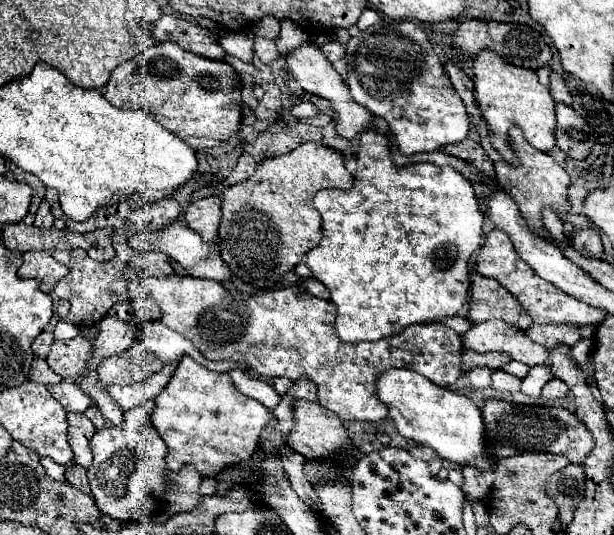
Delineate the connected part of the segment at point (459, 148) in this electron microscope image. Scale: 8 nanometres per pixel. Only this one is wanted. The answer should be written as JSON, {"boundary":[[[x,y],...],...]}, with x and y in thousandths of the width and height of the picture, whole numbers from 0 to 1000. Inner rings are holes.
{"boundary":[[[759,258],[759,262],[743,265],[743,269],[726,269],[720,280],[736,288],[736,292],[749,292],[752,299],[769,303],[788,325],[788,336],[795,344],[805,344],[805,307],[801,307],[801,299],[795,295],[795,288],[788,284],[788,277],[779,265]]]}

